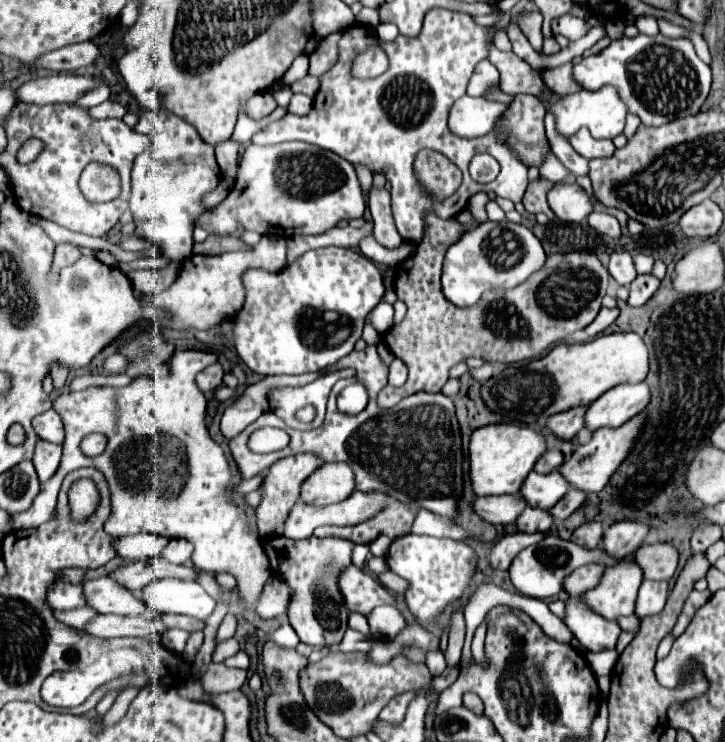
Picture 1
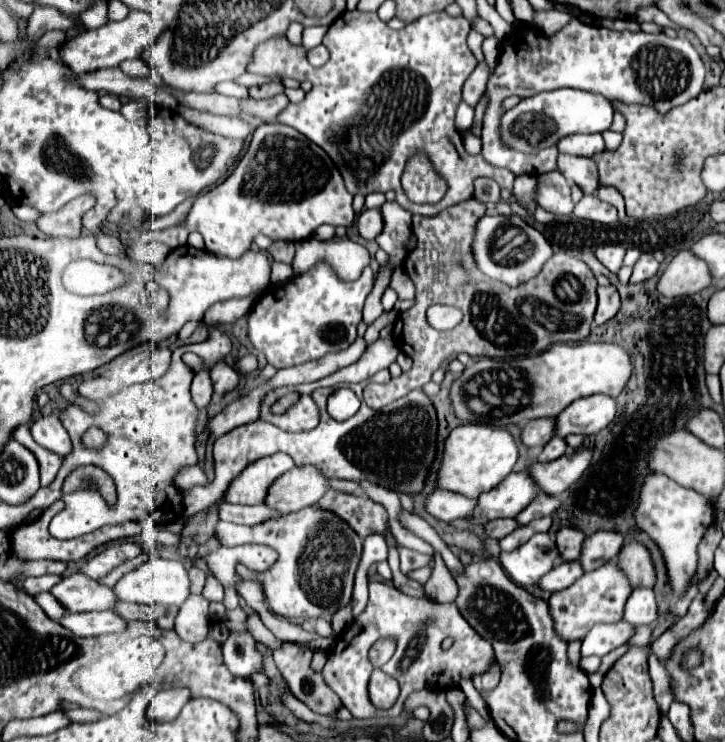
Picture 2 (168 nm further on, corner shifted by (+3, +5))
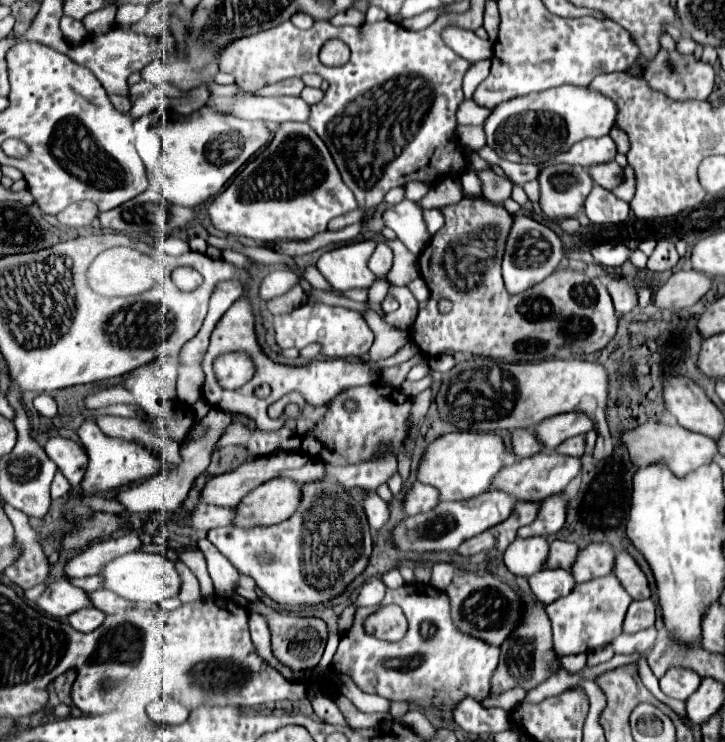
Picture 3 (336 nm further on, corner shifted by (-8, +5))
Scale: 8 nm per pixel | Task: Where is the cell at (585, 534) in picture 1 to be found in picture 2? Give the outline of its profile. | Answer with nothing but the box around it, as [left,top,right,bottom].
[555,528,585,560]

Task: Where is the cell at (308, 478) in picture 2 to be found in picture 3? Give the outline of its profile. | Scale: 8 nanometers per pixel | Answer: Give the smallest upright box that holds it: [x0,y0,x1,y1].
[236,478,304,526]

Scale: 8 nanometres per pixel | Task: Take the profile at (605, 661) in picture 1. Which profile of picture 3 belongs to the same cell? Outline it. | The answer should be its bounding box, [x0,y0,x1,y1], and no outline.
[588,646,614,666]

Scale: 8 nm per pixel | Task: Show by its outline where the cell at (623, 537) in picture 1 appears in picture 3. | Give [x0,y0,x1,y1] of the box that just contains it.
[572,542,616,582]

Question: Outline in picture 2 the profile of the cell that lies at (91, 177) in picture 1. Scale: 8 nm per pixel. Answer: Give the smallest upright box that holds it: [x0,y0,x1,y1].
[37,196,93,238]

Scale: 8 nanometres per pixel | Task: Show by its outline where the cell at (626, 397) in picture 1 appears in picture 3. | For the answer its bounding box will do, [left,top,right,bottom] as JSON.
[534,412,594,450]

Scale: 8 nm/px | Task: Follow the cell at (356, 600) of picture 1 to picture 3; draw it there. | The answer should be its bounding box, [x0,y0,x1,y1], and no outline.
[332,584,500,714]

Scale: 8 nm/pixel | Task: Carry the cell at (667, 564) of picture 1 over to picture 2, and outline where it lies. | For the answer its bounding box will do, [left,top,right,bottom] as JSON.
[617,542,655,588]

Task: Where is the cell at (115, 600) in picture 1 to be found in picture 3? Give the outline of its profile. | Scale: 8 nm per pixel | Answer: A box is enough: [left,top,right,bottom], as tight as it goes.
[36,580,92,618]

